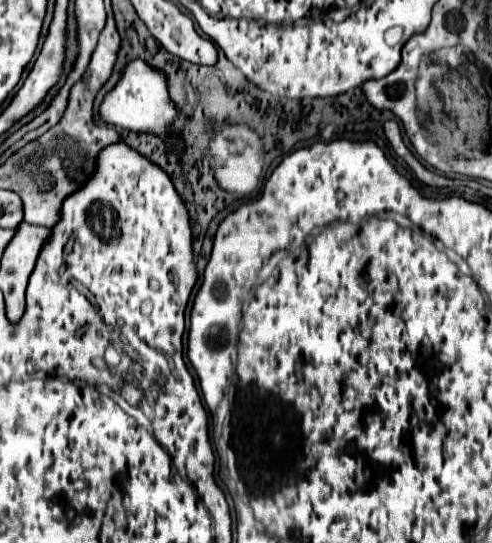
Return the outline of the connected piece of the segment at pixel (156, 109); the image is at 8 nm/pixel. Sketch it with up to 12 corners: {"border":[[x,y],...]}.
{"border":[[137,59],[101,103],[105,123],[167,133],[177,113],[163,73]]}

